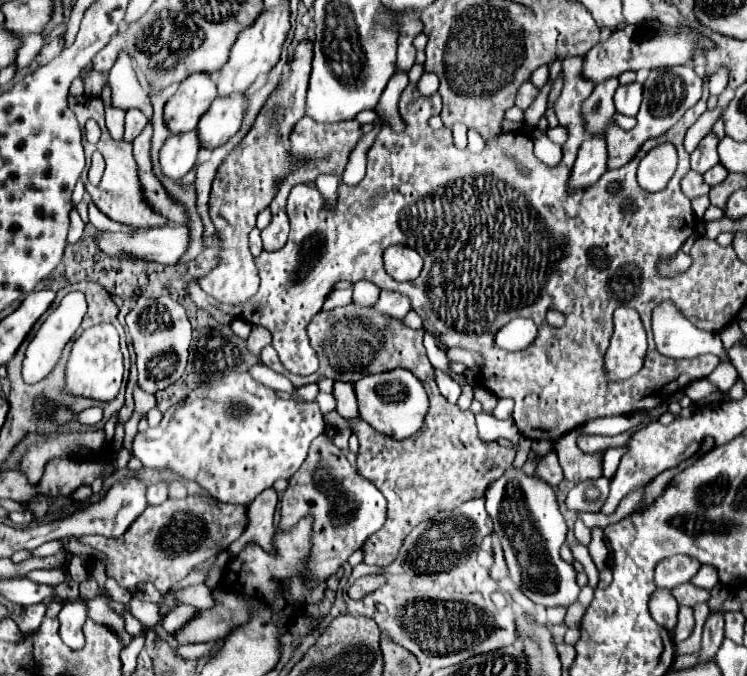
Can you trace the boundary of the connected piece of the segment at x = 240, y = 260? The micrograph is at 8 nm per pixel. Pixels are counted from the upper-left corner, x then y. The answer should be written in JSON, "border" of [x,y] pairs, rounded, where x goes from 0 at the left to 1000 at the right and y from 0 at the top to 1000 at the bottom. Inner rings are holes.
{"border":[[[402,59],[386,92],[383,112],[378,112],[319,219],[292,246],[278,299],[281,322],[289,334],[289,349],[295,352],[292,393],[265,414],[268,426],[292,447],[321,450],[345,429],[348,411],[340,393],[340,379],[332,370],[332,343],[343,334],[343,317],[359,308],[367,296],[378,263],[383,263],[402,240],[412,243],[412,237],[404,237],[404,231],[391,225],[388,198],[396,180],[410,169],[410,130],[418,104],[418,83],[418,59]]]}

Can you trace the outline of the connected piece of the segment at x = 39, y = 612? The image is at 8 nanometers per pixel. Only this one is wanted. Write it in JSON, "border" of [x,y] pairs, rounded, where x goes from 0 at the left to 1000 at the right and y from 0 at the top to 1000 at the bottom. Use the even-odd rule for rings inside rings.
{"border":[[[48,893],[48,896],[37,896],[37,902],[27,911],[21,911],[21,923],[27,926],[27,932],[35,938],[35,941],[43,941],[54,923],[56,923],[56,911],[62,905],[62,896],[59,893]]]}

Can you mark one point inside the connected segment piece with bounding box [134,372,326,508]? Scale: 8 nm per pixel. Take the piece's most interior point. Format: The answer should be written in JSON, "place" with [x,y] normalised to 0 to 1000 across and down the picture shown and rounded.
{"place":[315,646]}

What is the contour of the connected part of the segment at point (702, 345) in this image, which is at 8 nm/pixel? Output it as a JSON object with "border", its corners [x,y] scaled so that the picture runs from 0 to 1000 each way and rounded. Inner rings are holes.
{"border":[[[892,444],[873,459],[873,488],[878,515],[897,530],[932,530],[937,524],[959,524],[977,534],[961,494],[934,488],[910,456]]]}

